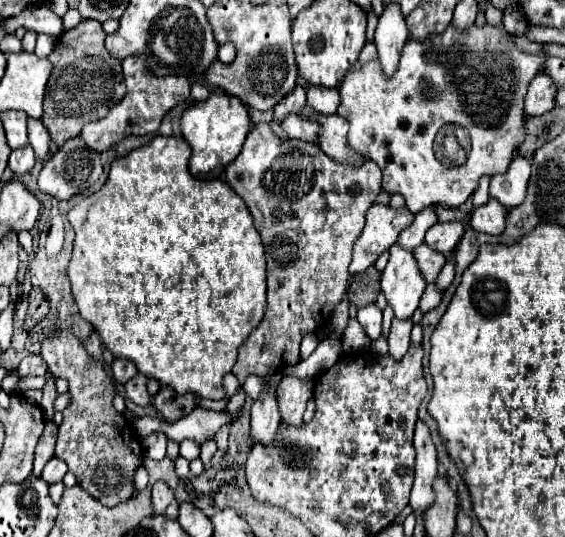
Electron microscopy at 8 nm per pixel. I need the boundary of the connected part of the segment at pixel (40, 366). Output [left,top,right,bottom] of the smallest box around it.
[18,355,48,375]

